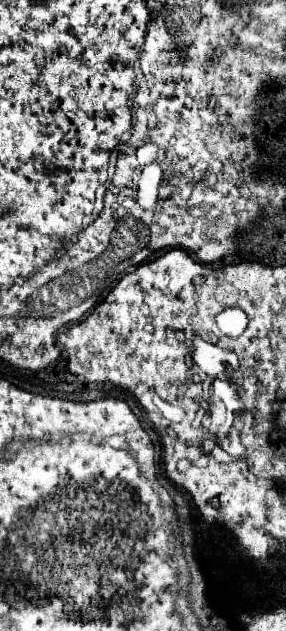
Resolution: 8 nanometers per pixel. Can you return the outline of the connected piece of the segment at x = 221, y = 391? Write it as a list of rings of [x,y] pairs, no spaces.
[[[216,378],[212,382],[214,394],[216,394],[216,400],[221,401],[225,407],[226,418],[224,423],[218,428],[215,436],[217,438],[222,438],[219,440],[223,440],[233,426],[233,422],[235,420],[235,412],[241,412],[243,410],[243,404],[241,402],[237,387],[230,380],[220,380]]]

